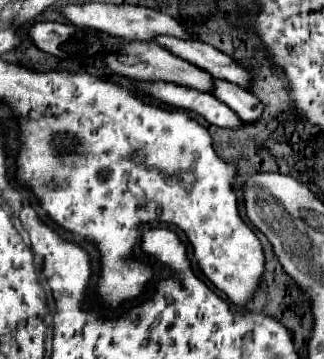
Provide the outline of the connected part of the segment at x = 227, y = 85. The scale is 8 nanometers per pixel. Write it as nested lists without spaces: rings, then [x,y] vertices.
[[[213,77],[211,95],[215,95],[219,101],[223,101],[227,107],[231,107],[241,117],[241,121],[253,123],[253,119],[261,117],[261,101],[251,91],[247,91],[231,81]]]

